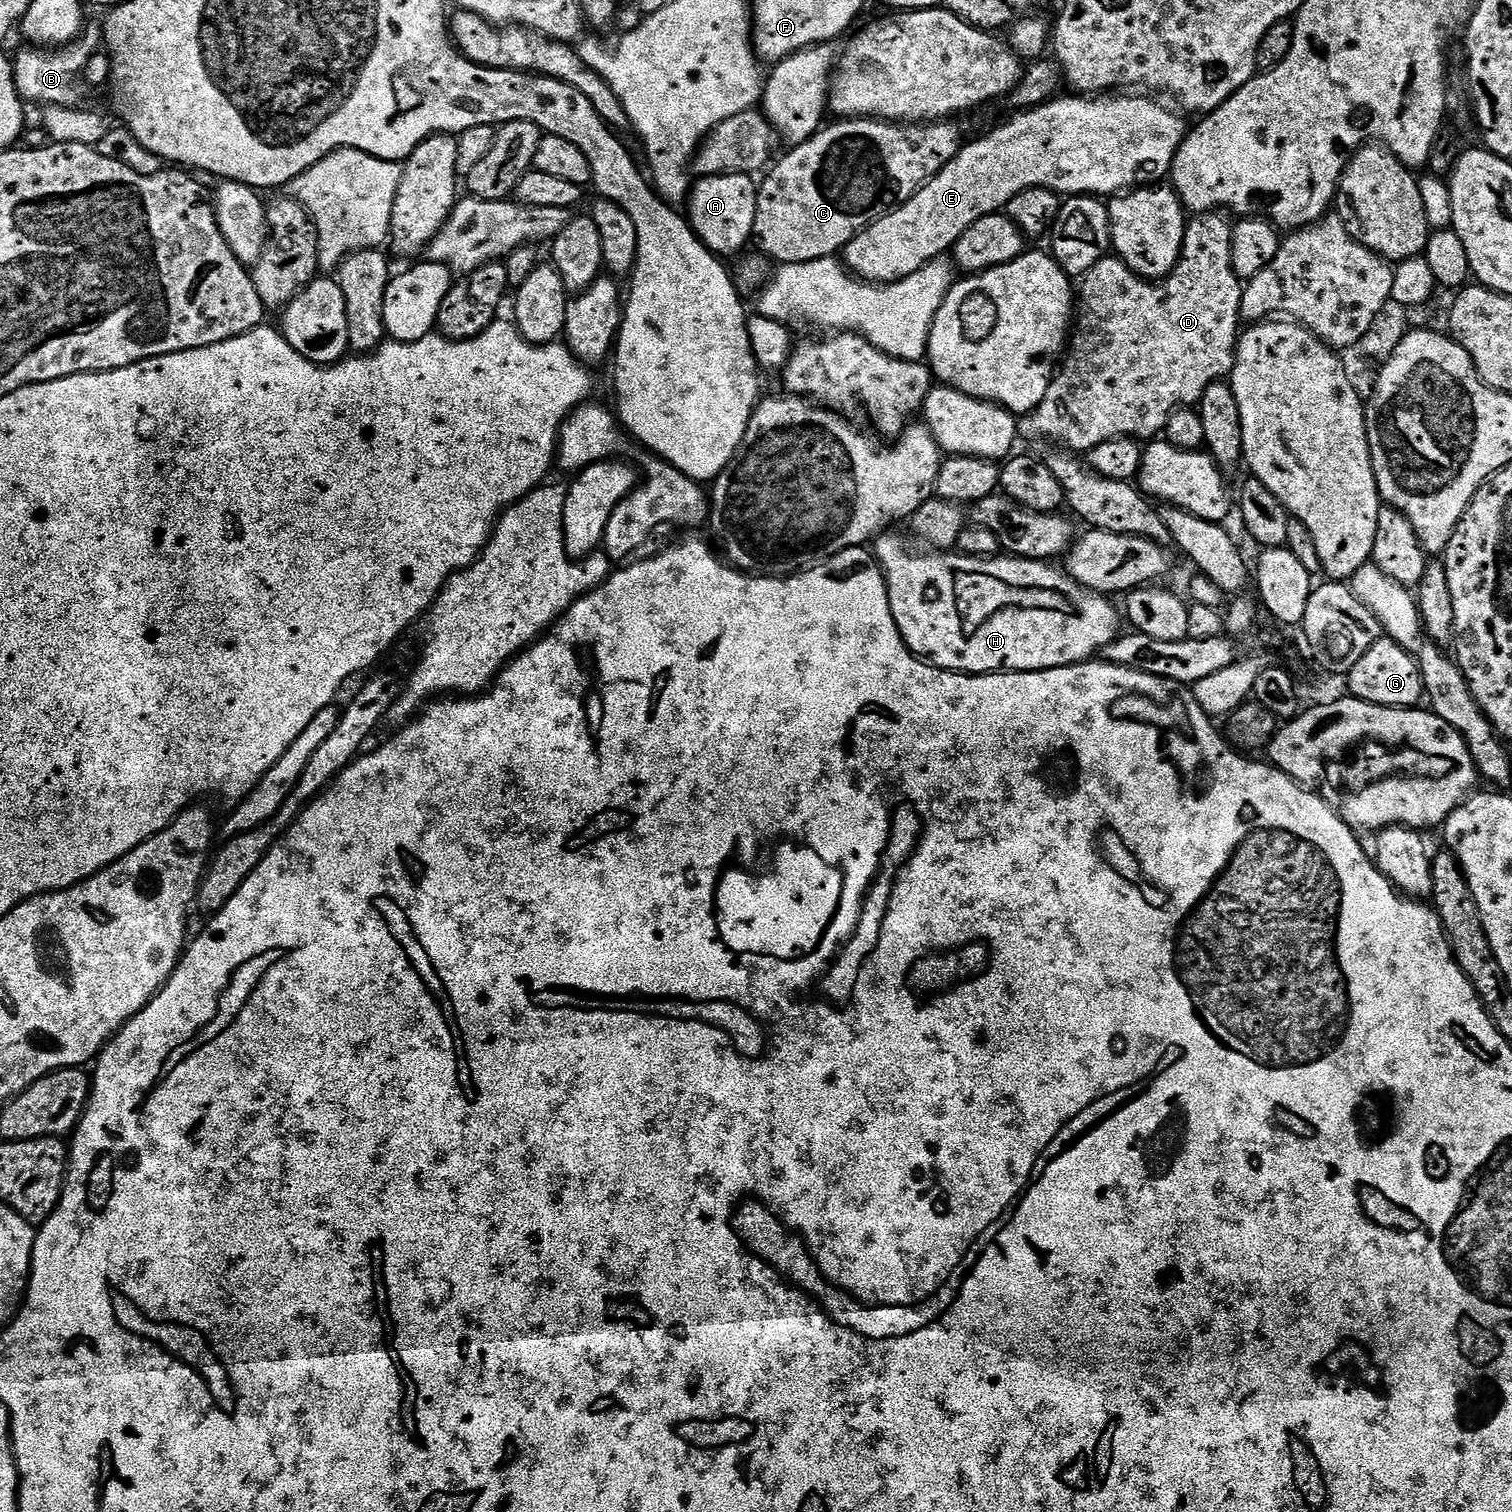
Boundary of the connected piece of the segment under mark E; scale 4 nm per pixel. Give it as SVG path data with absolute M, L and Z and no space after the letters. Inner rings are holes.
M1084 94L1067 95L1039 104L1037 108L1017 111L1013 120L1006 121L989 136L973 144L965 143L960 153L905 204L863 228L843 248L843 263L861 280L892 284L914 274L919 268L925 268L931 260L943 257L947 248L948 251L955 249L958 238L962 238L974 222L983 216L999 213L1014 194L1027 188L1049 188L1069 197L1087 194L1112 198L1135 189L1137 185L1159 185L1163 181L1160 179L1171 173L1172 163L1186 135L1183 115L1167 112L1162 105L1147 100L1144 94L1100 94L1095 98Z

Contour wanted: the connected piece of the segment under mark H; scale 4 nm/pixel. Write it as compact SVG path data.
M884 534L875 541L874 544L874 555L879 563L880 568L884 572L884 581L888 584L888 597L890 598L890 610L894 614L894 622L898 626L898 630L902 634L902 638L906 642L906 646L914 653L916 656L921 657L933 664L937 668L945 668L947 672L963 672L965 674L971 674L974 676L987 676L993 672L1038 672L1047 671L1051 668L1064 668L1067 664L1082 664L1093 659L1092 656L1099 653L1106 645L1110 642L1117 640L1117 637L1121 635L1122 629L1120 629L1120 620L1122 624L1122 616L1116 613L1116 608L1111 604L1109 597L1107 595L1091 592L1086 586L1082 586L1074 579L1074 577L1068 575L1067 571L1063 567L1055 568L1057 565L1052 562L1045 562L1042 560L1023 560L1021 556L1010 556L1007 554L1001 554L999 556L993 556L991 558L985 558L982 556L961 556L959 554L953 554L951 551L947 552L937 552L933 551L931 554L925 554L923 551L911 552L910 549L904 545L904 540L900 536L888 536L889 534Z

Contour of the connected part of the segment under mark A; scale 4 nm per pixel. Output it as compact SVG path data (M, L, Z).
M730 174L699 177L689 193L688 221L696 236L721 258L738 255L753 239L759 187L753 175Z

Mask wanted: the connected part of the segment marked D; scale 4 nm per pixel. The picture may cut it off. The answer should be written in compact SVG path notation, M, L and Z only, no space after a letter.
M1219 211L1193 215L1187 221L1184 229L1184 250L1180 254L1180 260L1176 263L1174 271L1164 277L1162 282L1145 280L1134 270L1130 270L1130 266L1126 266L1126 262L1122 262L1115 254L1105 256L1089 272L1084 273L1082 277L1084 285L1081 288L1079 285L1078 288L1078 311L1074 316L1074 331L1071 333L1066 355L1063 357L1058 371L1053 375L1051 386L1046 390L1046 398L1042 398L1040 405L1027 417L1030 435L1041 436L1044 440L1052 440L1048 442L1056 446L1063 446L1077 454L1087 454L1092 451L1094 446L1102 446L1102 442L1110 442L1123 436L1148 442L1159 437L1167 429L1170 418L1175 414L1177 408L1199 405L1201 398L1204 397L1206 390L1212 383L1218 383L1231 377L1232 368L1236 365L1238 333L1242 328L1240 307L1242 306L1244 284L1232 265L1232 229L1234 224L1231 219L1228 221L1227 218L1229 219L1227 215L1221 214Z

